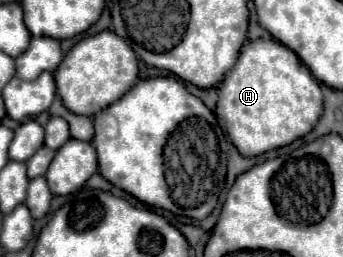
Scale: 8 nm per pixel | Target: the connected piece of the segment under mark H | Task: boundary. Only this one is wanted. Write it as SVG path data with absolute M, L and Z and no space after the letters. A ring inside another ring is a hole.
M252 40L246 42L240 50L236 66L224 76L218 86L219 99L216 110L217 117L224 118L226 130L232 144L238 148L242 156L260 156L268 150L286 146L302 136L306 136L318 122L322 114L322 90L310 70L300 62L300 58L284 44L276 40Z

